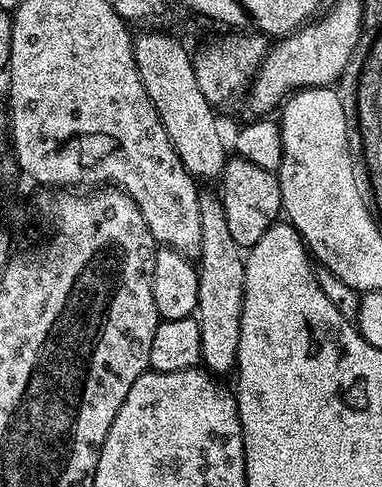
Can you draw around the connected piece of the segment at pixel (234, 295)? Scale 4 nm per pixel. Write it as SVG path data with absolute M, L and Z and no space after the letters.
M207 190L200 191L201 202L201 254L197 257L199 285L195 316L201 326L202 367L212 374L227 372L236 367L235 355L241 338L241 314L245 290L244 249L233 238L229 222L225 222L225 210L218 195L210 196Z

